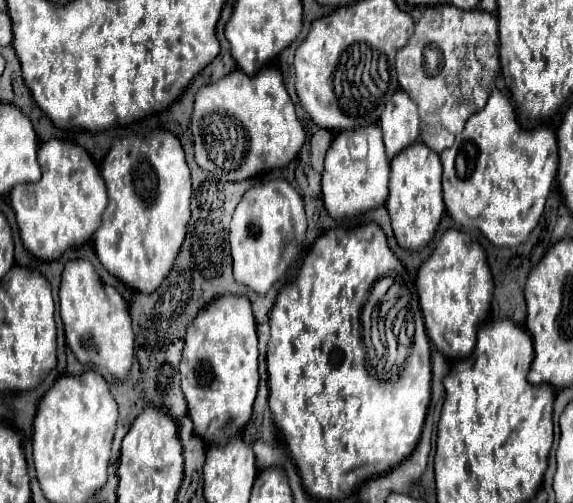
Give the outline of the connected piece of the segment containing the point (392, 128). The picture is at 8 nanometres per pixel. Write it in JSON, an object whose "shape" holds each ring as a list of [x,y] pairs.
{"shape":[[[402,90],[392,94],[378,124],[384,132],[384,146],[388,158],[394,158],[408,144],[414,144],[418,140],[420,132],[418,108]]]}

